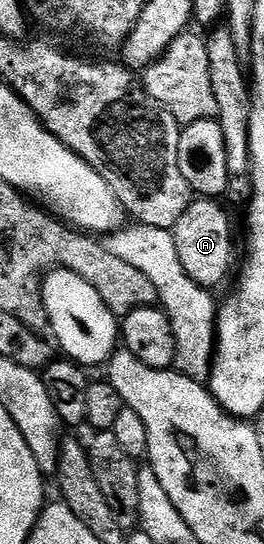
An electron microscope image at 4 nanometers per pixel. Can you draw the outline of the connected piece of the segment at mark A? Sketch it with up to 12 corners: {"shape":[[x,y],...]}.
{"shape":[[194,198],[171,232],[195,285],[233,267],[233,227],[217,199]]}

